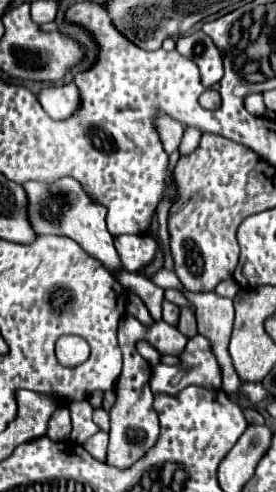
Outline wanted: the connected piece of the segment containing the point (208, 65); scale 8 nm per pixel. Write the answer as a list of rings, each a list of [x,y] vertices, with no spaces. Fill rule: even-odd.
[[[198,30],[190,36],[180,36],[176,40],[176,50],[180,54],[186,54],[188,58],[192,58],[198,64],[198,68],[202,72],[202,82],[206,84],[206,88],[222,78],[224,68],[222,68],[220,50],[212,42],[212,38],[206,36],[202,30]]]

